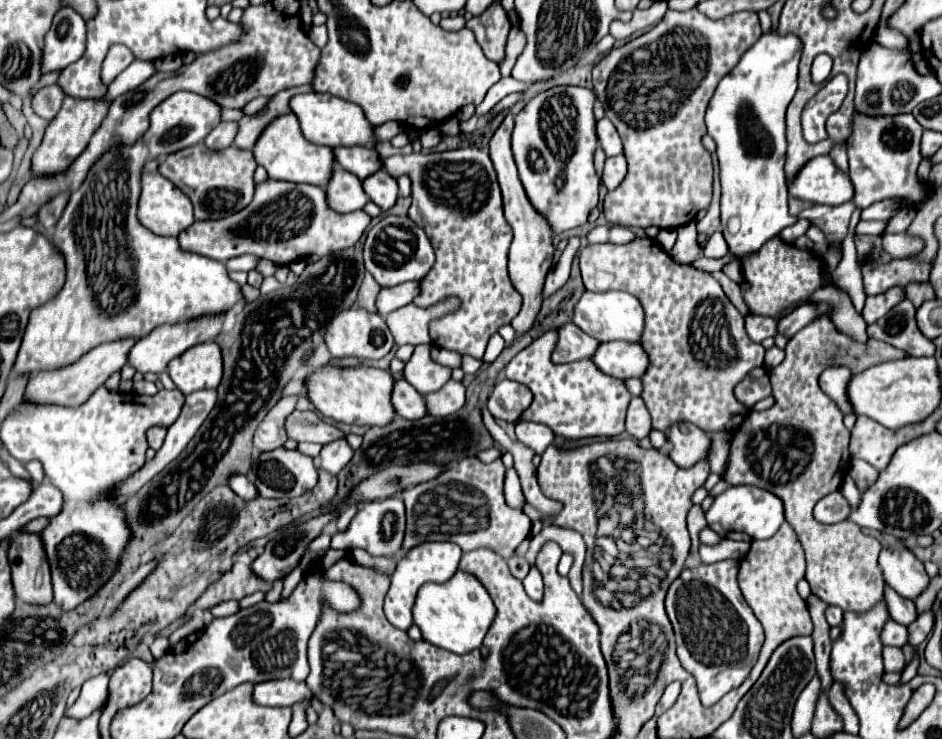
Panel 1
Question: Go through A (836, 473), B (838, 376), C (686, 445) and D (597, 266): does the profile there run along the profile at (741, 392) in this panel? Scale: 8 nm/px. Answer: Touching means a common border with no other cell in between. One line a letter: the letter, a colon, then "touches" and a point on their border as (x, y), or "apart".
A: touches (770, 382)
B: apart
C: apart
D: touches (738, 383)

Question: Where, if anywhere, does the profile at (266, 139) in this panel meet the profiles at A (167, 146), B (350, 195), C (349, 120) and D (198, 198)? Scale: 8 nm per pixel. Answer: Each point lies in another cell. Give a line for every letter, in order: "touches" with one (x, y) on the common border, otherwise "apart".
A: apart
B: touches (330, 176)
C: touches (304, 136)
D: touches (254, 158)

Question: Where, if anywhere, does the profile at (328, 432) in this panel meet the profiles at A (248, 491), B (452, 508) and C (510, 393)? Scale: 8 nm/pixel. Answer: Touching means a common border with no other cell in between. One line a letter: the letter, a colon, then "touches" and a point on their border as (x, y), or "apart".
A: apart
B: apart
C: apart

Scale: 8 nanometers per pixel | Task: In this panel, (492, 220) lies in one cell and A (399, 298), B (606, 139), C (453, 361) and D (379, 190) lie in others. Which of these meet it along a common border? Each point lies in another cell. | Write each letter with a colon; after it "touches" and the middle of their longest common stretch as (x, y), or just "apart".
A: touches (418, 292)
B: apart
C: touches (447, 349)
D: touches (388, 172)

